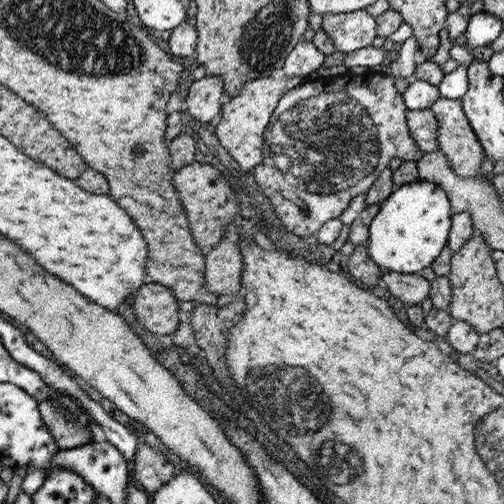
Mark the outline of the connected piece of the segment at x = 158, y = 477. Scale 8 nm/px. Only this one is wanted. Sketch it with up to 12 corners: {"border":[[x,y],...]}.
{"border":[[138,440],[133,478],[153,494],[173,476],[173,464]]}

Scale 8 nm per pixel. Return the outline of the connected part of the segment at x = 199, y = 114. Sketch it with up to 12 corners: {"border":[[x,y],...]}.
{"border":[[198,76],[186,97],[187,122],[221,113],[223,81]]}

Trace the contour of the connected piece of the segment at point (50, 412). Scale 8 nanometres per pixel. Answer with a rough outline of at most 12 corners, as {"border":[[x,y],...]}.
{"border":[[49,399],[36,405],[58,450],[85,444],[91,431],[78,427]]}

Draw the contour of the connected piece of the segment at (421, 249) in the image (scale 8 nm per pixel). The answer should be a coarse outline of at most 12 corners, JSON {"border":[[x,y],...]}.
{"border":[[417,178],[379,203],[366,249],[378,270],[419,274],[439,256],[450,204]]}

